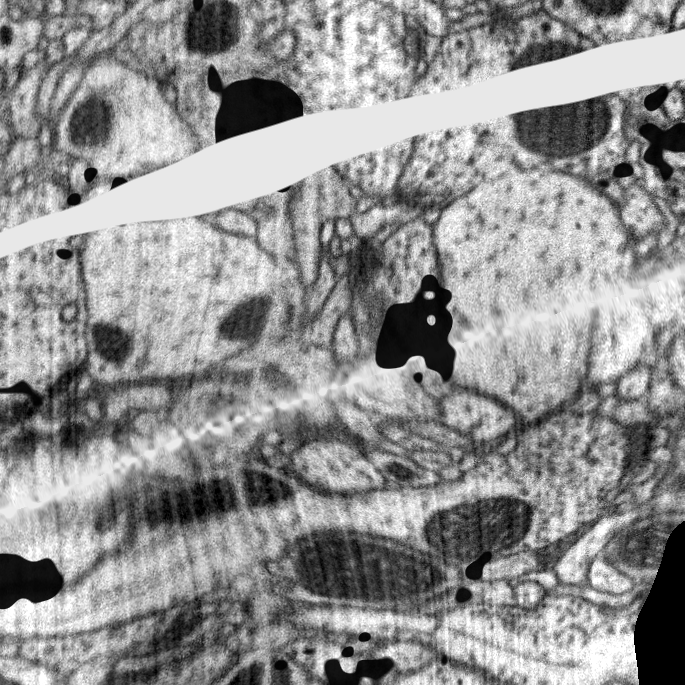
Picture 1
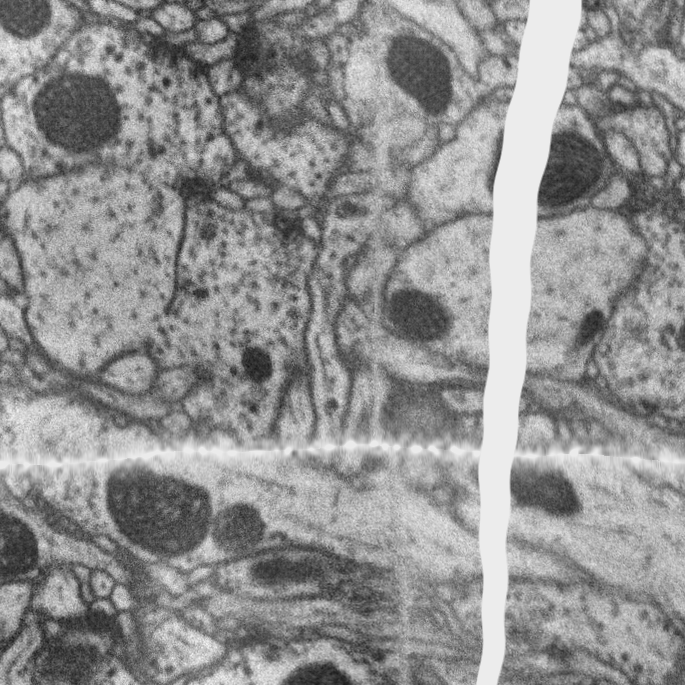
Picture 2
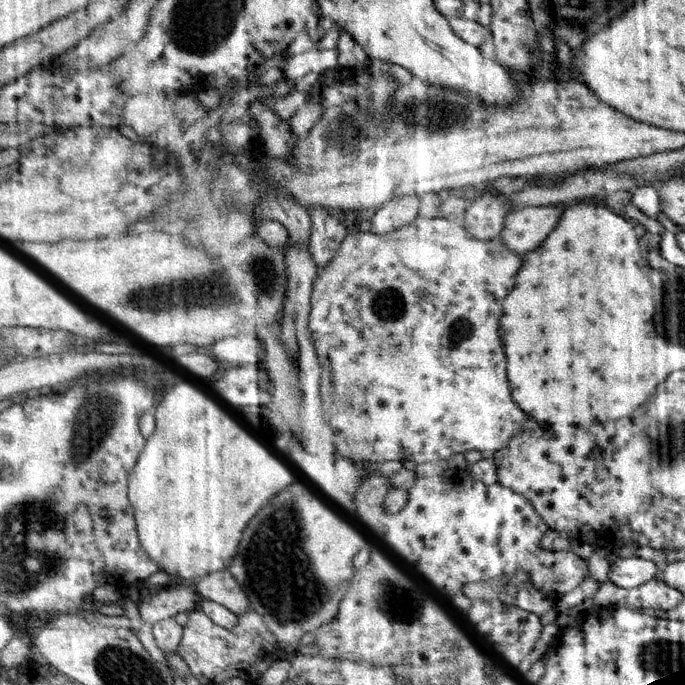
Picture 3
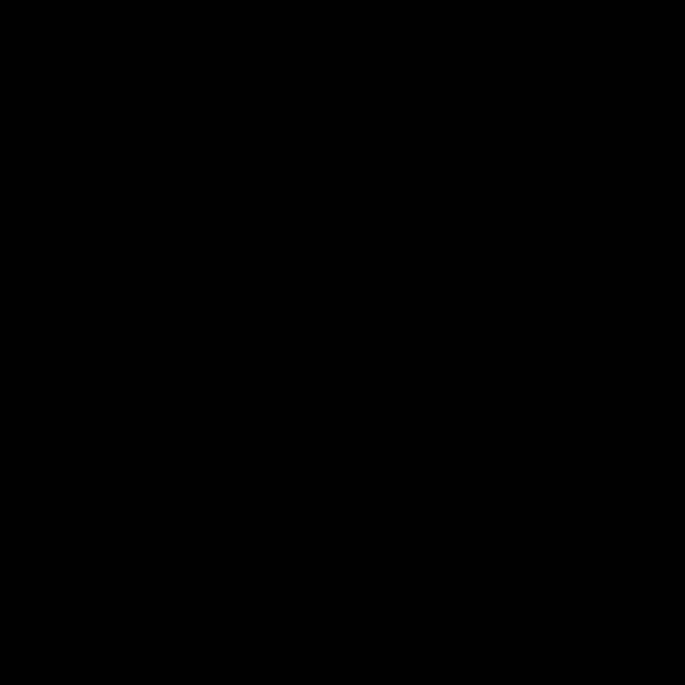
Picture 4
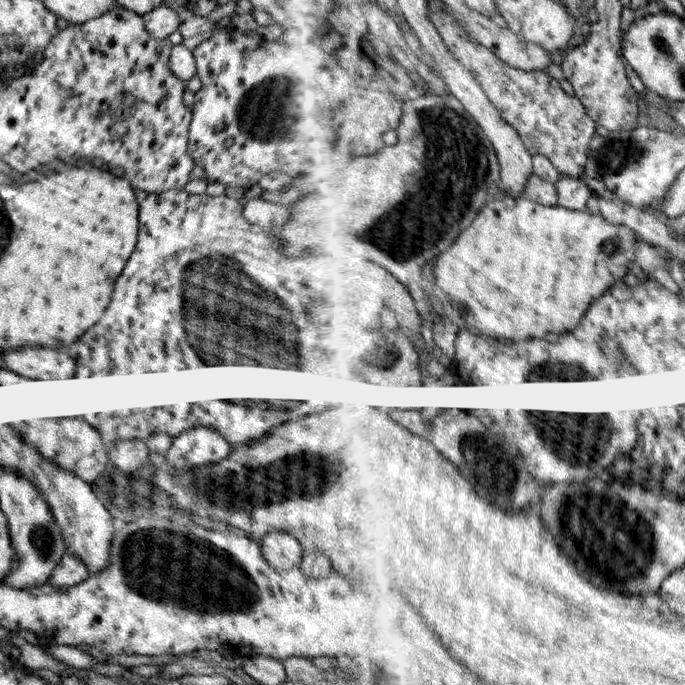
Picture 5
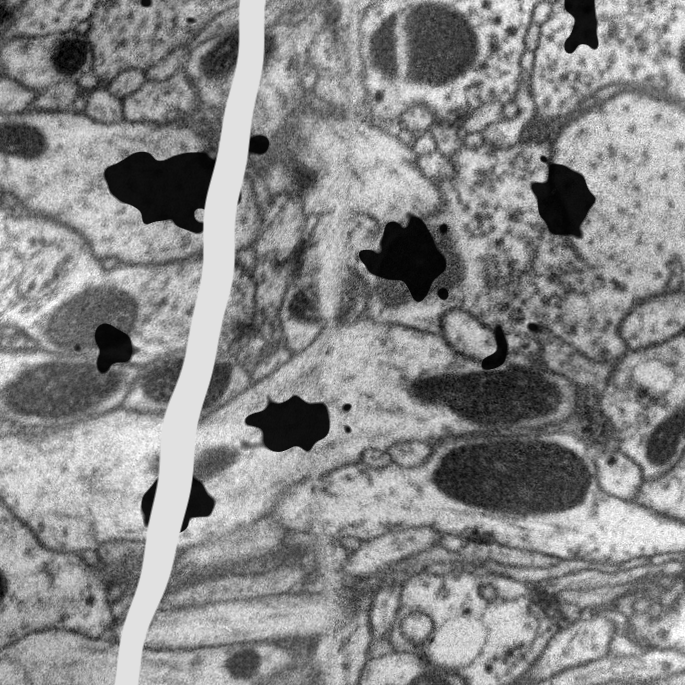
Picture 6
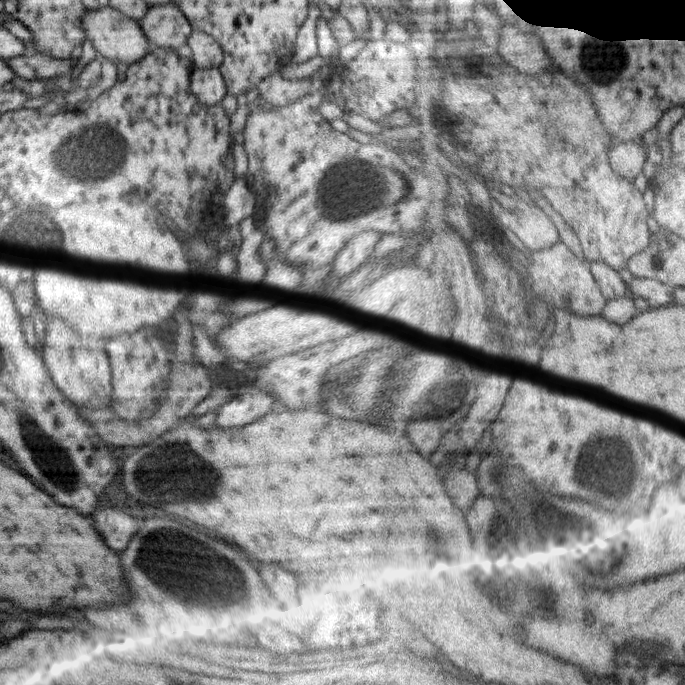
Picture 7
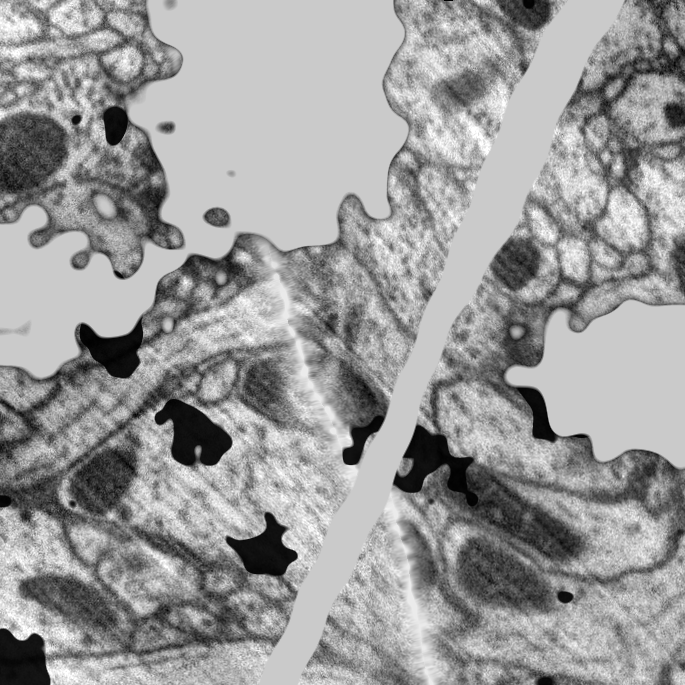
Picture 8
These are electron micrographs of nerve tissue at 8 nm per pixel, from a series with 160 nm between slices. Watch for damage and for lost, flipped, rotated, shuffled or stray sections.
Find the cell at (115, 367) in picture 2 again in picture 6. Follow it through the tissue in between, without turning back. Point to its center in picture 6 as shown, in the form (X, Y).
(653, 323)

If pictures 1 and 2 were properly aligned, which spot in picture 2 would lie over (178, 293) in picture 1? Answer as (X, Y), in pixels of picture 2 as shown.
(480, 289)

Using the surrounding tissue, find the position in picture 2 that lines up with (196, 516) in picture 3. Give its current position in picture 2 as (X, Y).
(596, 252)

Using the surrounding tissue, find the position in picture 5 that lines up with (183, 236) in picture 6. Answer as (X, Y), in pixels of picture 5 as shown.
(494, 302)

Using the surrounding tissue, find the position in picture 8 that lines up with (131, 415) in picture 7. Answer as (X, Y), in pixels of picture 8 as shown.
(86, 421)

